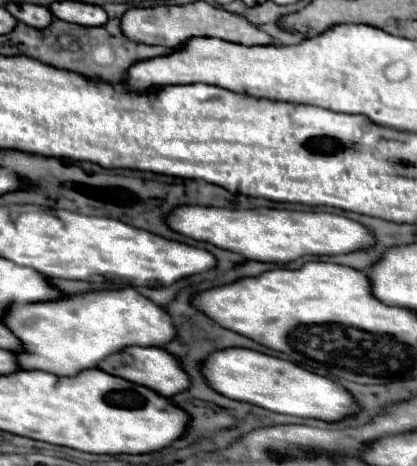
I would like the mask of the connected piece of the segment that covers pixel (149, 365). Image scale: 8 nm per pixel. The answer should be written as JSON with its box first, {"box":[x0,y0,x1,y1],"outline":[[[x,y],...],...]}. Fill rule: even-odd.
{"box":[98,346,190,398],"outline":[[[128,346],[128,350],[120,350],[120,352],[112,354],[112,358],[104,358],[104,362],[100,362],[98,368],[108,374],[116,374],[118,378],[124,378],[128,382],[136,382],[138,386],[148,386],[150,390],[156,390],[156,394],[160,394],[164,398],[170,398],[170,396],[186,390],[190,384],[184,370],[180,370],[180,364],[176,362],[176,358],[172,358],[172,354],[168,354],[166,350],[160,350],[160,348]]]}

